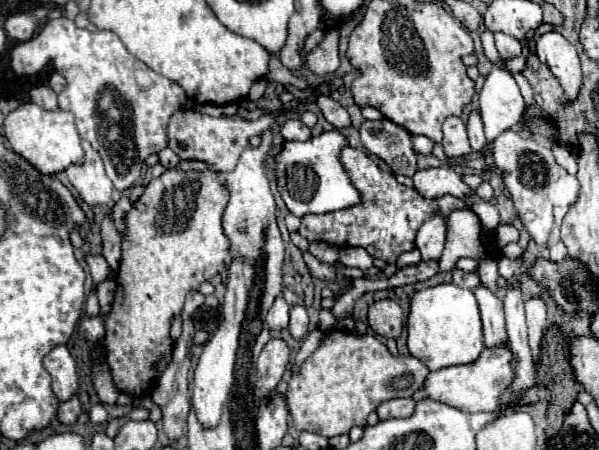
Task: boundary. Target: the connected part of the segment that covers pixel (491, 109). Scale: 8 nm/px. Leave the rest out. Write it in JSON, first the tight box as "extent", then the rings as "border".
{"extent":[479,31,525,143],"border":[[[483,31],[481,33],[481,45],[483,45],[483,53],[485,57],[491,61],[493,69],[491,73],[485,77],[485,85],[479,93],[479,99],[481,99],[481,117],[483,117],[483,125],[485,125],[485,137],[487,141],[491,143],[497,135],[501,135],[503,131],[507,131],[511,125],[517,125],[521,119],[523,119],[523,113],[525,113],[525,101],[521,97],[521,91],[515,83],[515,79],[511,77],[509,71],[505,71],[501,67],[501,57],[495,49],[495,41],[493,41],[493,33],[491,31]]]}

